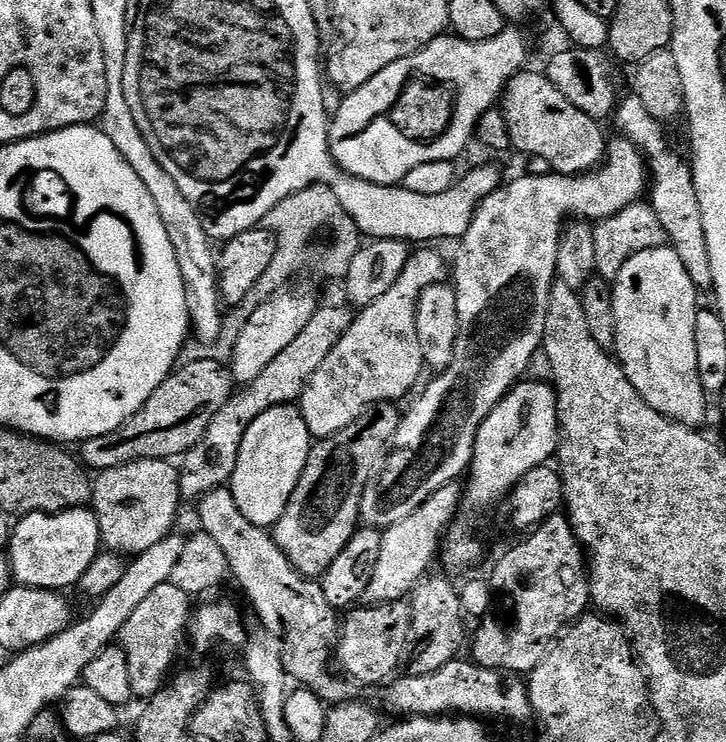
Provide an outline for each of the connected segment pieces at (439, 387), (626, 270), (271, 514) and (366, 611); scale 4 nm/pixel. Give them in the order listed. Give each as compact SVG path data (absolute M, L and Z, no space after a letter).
M615 139L607 141L604 162L593 171L583 172L580 176L525 174L518 177L509 188L504 186L491 192L478 206L470 222L470 230L466 230L462 237L456 264L454 260L460 329L456 349L452 352L452 364L432 378L436 380L429 382L428 389L413 402L412 409L401 415L394 447L387 453L374 486L363 498L360 518L367 527L383 530L402 522L402 518L410 518L410 514L414 514L414 510L418 510L418 506L422 506L422 502L434 494L434 490L459 481L459 476L469 471L474 442L482 422L525 375L523 372L532 364L532 355L541 351L546 330L546 310L550 306L552 285L558 280L556 259L566 221L572 217L584 222L610 218L637 203L643 197L640 195L643 192L645 195L649 187L650 173L640 149L629 140Z
M671 246L642 250L642 254L634 254L634 258L622 266L612 289L614 319L618 325L614 355L624 368L626 378L630 378L630 386L634 386L634 390L642 394L646 406L658 410L658 414L685 424L687 428L699 429L700 423L708 416L710 396L698 378L698 346L694 346L698 290L694 282L690 282L690 274L686 274L682 258L678 258Z
M295 405L272 407L250 424L230 481L238 508L250 522L260 527L275 527L297 488L313 443L309 427Z
M407 603L356 606L343 617L342 633L334 656L338 664L344 667L342 672L347 679L360 686L384 686L401 671L400 663L403 660L405 663L413 636L412 613Z

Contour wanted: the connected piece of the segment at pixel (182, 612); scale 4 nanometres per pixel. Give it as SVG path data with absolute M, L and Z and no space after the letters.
M169 582L151 591L149 596L139 603L138 610L130 614L130 622L126 622L118 640L126 654L126 662L130 662L133 697L151 698L157 696L161 688L165 687L169 679L168 671L175 666L176 659L184 648L184 640L186 644L190 636L190 625L194 619L192 604L193 597L189 596L186 590L178 590L178 586Z

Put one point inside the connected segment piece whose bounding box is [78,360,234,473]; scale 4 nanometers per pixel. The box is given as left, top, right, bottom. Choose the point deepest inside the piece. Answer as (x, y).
(173, 420)

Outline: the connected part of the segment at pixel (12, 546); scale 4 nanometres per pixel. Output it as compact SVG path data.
M88 506L71 508L65 512L35 512L29 516L19 517L15 521L12 539L6 549L12 566L12 577L17 585L25 588L51 588L53 590L75 589L101 551L102 541L98 518Z

